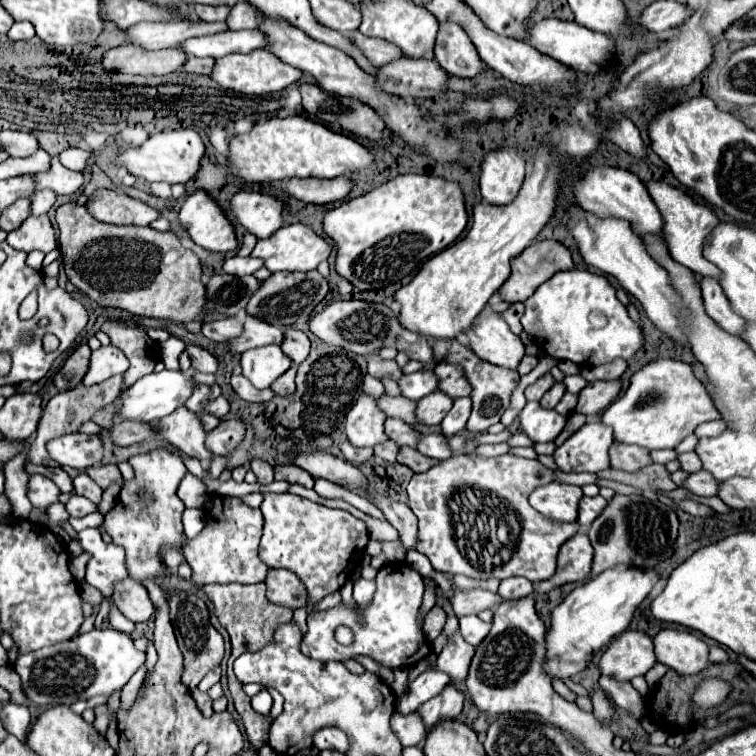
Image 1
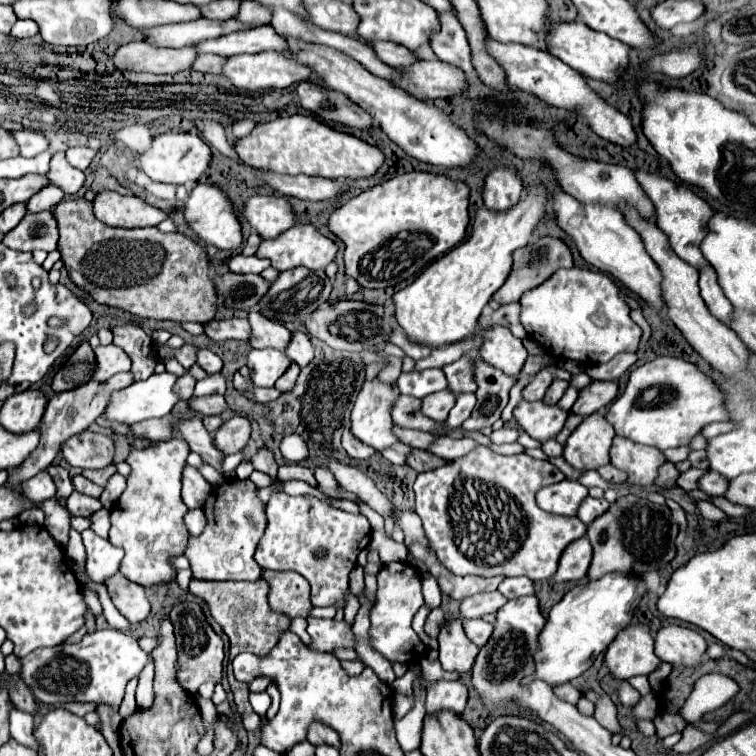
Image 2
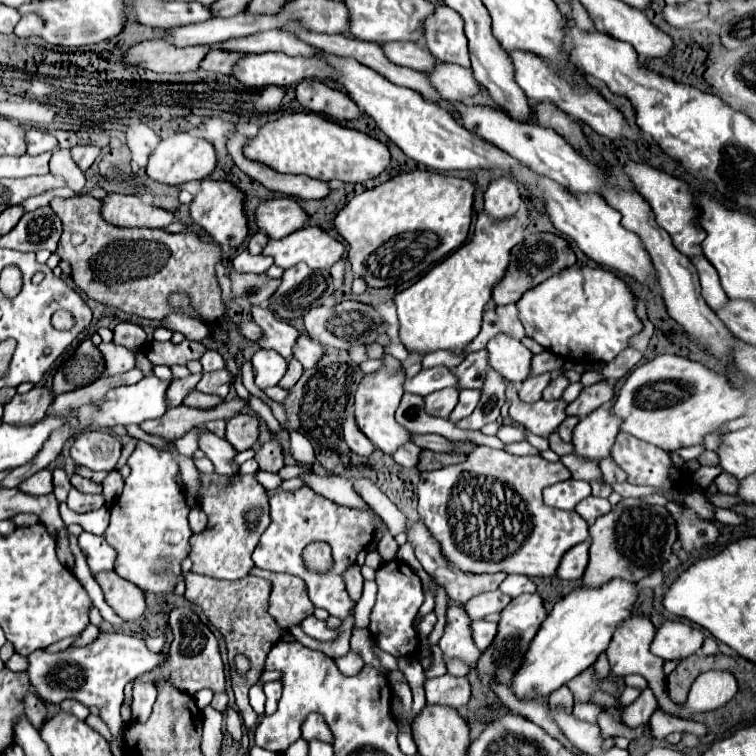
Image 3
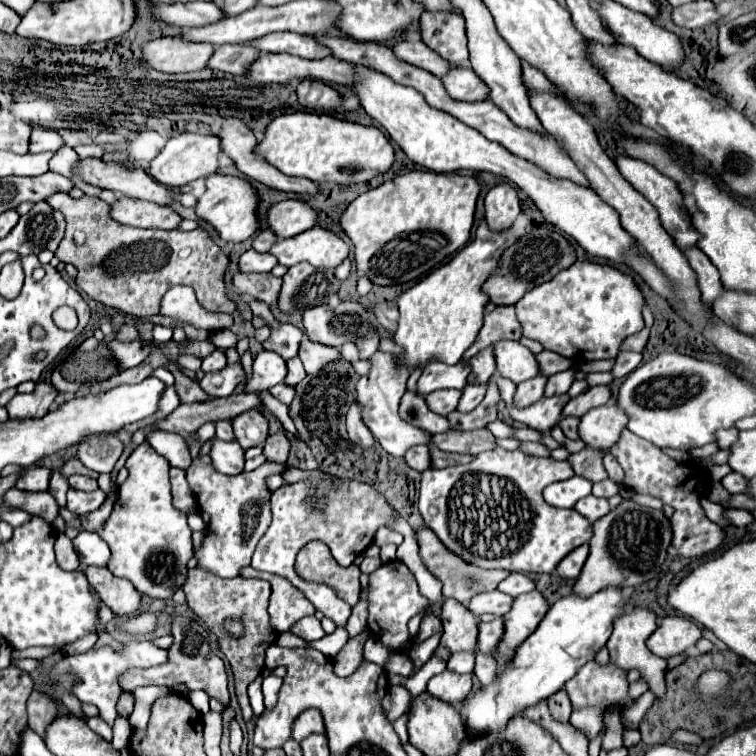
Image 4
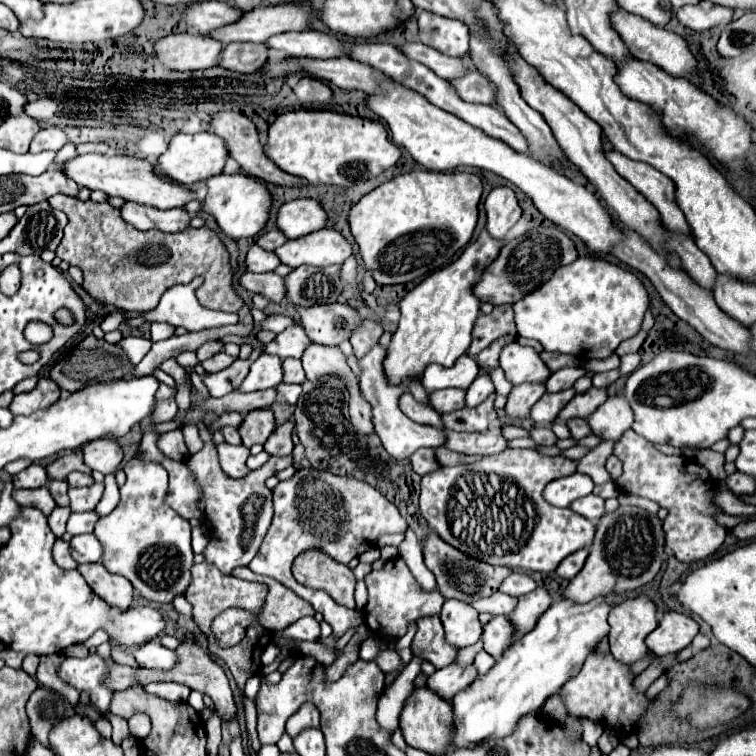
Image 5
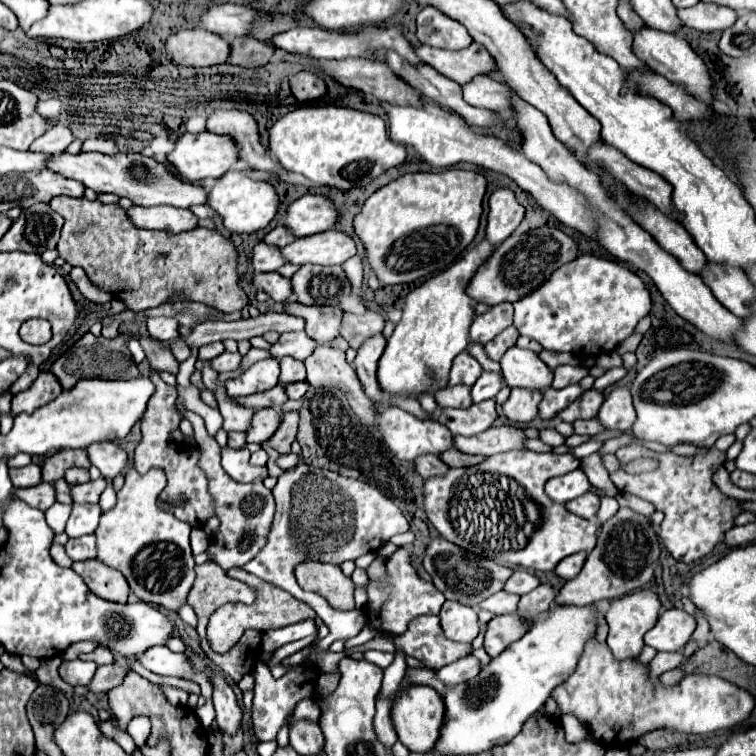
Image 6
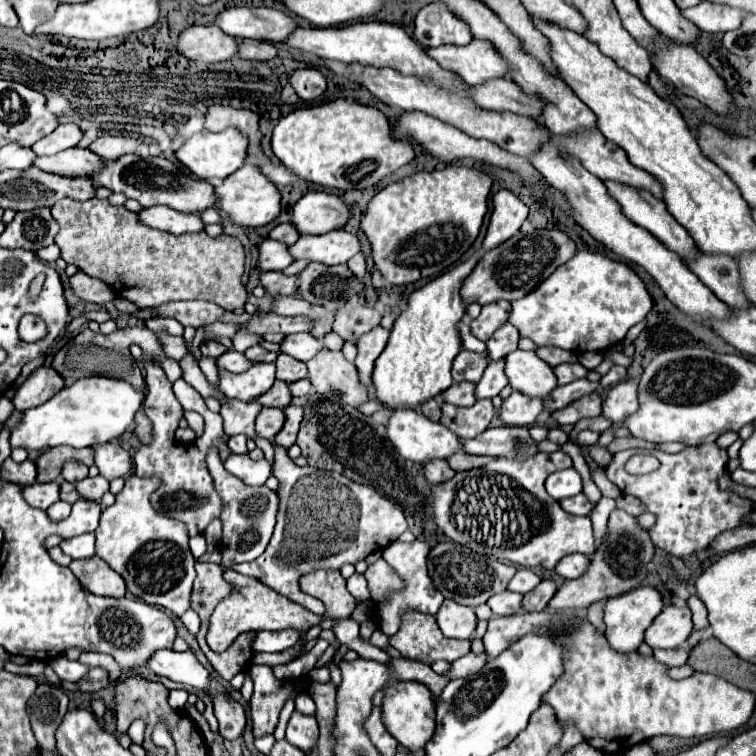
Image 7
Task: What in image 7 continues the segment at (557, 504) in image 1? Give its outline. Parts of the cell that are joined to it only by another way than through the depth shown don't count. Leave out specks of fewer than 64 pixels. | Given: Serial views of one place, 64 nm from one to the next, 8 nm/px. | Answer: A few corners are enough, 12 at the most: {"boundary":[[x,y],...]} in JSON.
{"boundary":[[574,468],[552,472],[546,490],[554,500],[582,492]]}

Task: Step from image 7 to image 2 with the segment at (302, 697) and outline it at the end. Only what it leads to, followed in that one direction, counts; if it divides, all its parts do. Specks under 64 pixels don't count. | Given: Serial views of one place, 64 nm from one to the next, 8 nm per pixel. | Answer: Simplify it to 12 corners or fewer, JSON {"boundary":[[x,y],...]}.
{"boundary":[[320,722],[308,726],[310,744],[340,748],[340,736]]}

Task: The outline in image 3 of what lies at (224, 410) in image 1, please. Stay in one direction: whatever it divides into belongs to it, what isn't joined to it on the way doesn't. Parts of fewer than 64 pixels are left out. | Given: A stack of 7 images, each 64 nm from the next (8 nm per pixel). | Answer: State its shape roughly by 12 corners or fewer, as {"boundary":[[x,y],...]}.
{"boundary":[[192,390],[183,404],[194,408],[214,408],[222,402],[220,396]]}

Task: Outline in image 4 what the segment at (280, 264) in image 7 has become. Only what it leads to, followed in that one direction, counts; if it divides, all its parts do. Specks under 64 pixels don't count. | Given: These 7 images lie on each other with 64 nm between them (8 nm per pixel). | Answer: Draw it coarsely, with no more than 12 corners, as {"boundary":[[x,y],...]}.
{"boundary":[[248,250],[240,272],[270,272],[278,264],[272,254]]}

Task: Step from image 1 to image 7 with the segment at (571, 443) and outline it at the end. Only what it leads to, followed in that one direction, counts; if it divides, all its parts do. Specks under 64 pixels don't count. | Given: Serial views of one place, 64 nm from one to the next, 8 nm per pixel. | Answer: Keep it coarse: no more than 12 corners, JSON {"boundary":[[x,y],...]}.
{"boundary":[[638,380],[608,390],[602,414],[612,422],[638,410]]}

